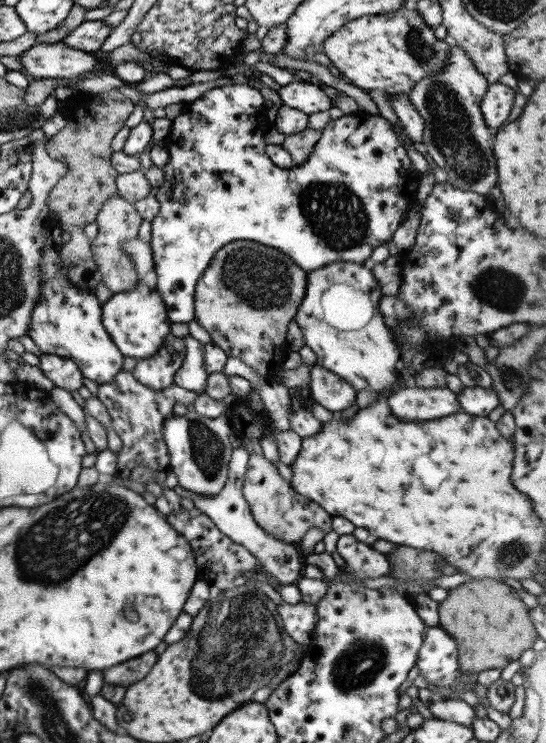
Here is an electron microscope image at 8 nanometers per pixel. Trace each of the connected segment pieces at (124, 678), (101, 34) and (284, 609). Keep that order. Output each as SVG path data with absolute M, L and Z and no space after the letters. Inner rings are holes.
M155 652L141 654L139 658L133 658L123 664L117 664L115 668L103 670L103 678L105 678L105 682L111 682L111 684L115 682L121 686L129 686L129 684L141 680L149 672L149 668L155 664L155 660L157 660Z
M103 20L83 21L78 27L61 39L63 46L69 46L83 52L93 53L98 50L103 39L111 33L111 28Z
M279 604L276 606L276 614L282 630L286 636L295 644L306 646L310 643L317 616L315 604Z

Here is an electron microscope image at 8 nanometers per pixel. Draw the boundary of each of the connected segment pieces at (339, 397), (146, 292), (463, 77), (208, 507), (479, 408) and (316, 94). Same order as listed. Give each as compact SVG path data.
M321 365L310 366L308 387L313 400L333 414L355 402L355 389Z
M139 282L132 290L113 293L101 304L101 324L123 357L144 359L153 356L169 332L170 323L159 294Z
M451 44L445 68L415 82L407 94L411 106L423 119L420 142L427 148L433 164L447 173L446 183L484 198L488 198L497 180L491 143L493 132L485 124L480 111L487 87L487 80L475 70L469 56L459 46Z
M242 446L233 448L231 452L232 456L229 458L229 464L227 464L229 465L227 480L225 480L219 494L197 496L193 492L183 490L179 485L174 486L173 491L180 497L189 498L194 507L204 513L222 534L228 536L235 544L240 544L243 548L246 548L258 560L259 567L262 570L267 570L277 582L281 585L293 584L293 580L299 580L302 576L304 563L301 554L296 546L278 541L255 524L253 517L250 515L249 506L241 494L248 452Z
M464 387L455 394L459 401L459 410L464 413L487 417L487 414L499 406L499 397L490 387Z
M291 81L280 86L277 92L283 106L295 108L306 115L312 112L315 114L315 112L328 111L332 106L322 86L310 82Z

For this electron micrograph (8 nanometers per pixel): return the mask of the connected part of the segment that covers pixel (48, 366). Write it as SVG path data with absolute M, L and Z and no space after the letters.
M43 354L38 359L39 370L45 375L45 378L51 380L54 386L59 386L68 392L75 392L83 386L82 375L72 360Z

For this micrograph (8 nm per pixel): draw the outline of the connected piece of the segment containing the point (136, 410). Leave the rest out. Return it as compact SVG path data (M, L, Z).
M119 370L115 374L115 378L107 384L97 384L96 398L105 406L108 415L110 416L113 431L117 433L119 440L121 440L121 448L116 453L115 472L116 476L120 478L130 478L145 484L146 481L156 482L162 485L165 480L165 474L169 470L169 455L163 442L163 420L169 418L173 412L175 404L191 404L197 394L201 392L185 390L177 385L163 388L163 390L151 390L143 384L139 384L133 378L132 372Z

